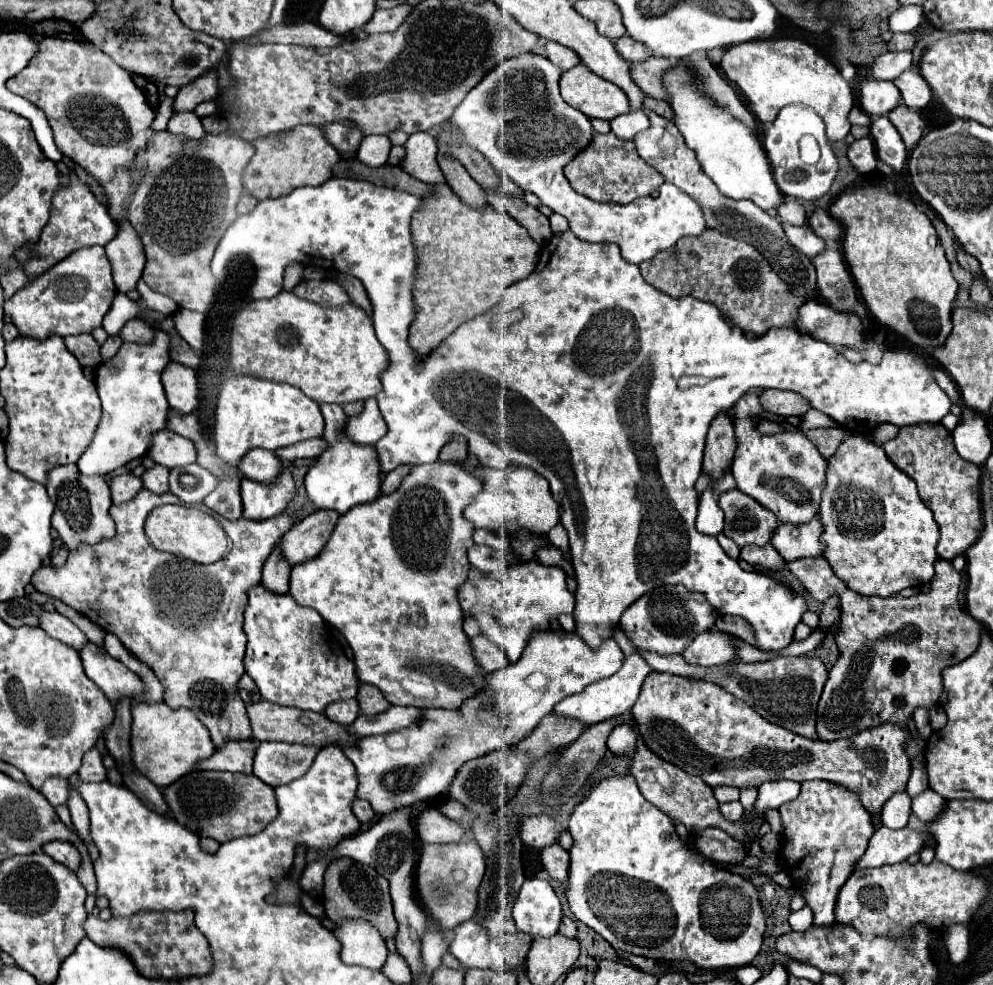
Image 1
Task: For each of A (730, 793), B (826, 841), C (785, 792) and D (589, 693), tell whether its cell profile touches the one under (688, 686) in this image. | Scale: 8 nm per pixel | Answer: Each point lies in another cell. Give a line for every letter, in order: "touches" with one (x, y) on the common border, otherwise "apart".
A: touches (728, 785)
B: touches (841, 787)
C: touches (779, 779)
D: touches (640, 690)

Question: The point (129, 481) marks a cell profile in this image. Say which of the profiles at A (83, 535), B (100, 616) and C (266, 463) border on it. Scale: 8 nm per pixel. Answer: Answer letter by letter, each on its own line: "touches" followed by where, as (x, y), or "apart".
A: touches (110, 492)
B: touches (128, 500)
C: apart

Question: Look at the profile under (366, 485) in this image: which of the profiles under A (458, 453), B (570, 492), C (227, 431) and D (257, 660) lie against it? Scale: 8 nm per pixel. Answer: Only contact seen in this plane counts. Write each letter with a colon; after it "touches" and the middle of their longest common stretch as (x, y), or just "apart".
A: apart
B: touches (378, 459)
C: touches (323, 418)
D: apart

